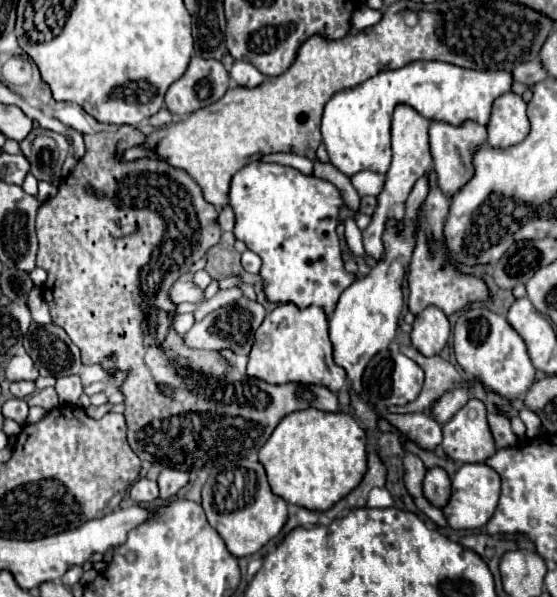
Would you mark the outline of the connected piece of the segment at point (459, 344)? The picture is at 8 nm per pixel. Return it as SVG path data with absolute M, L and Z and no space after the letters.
M486 308L466 310L454 326L454 354L458 364L474 374L486 390L496 392L506 400L522 396L534 382L534 366L528 358L522 336L508 324L508 320Z

